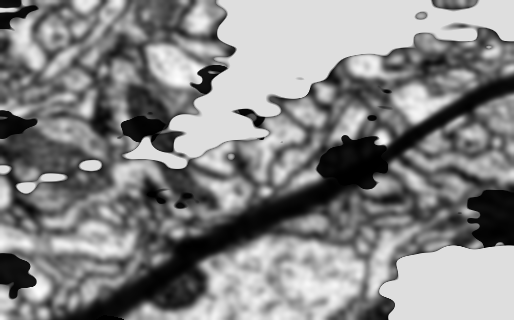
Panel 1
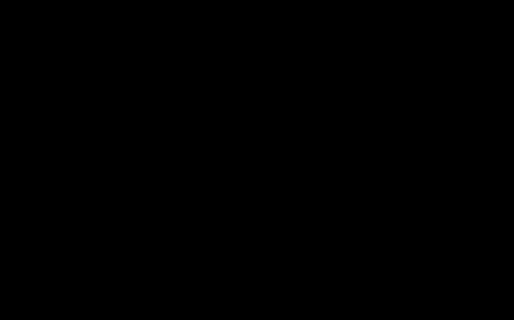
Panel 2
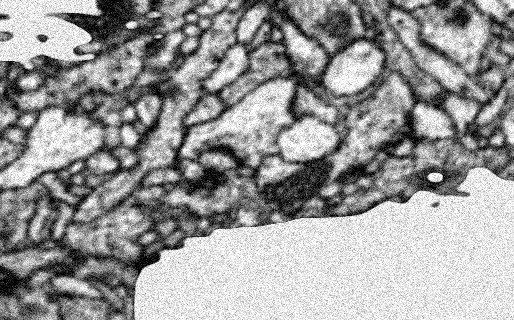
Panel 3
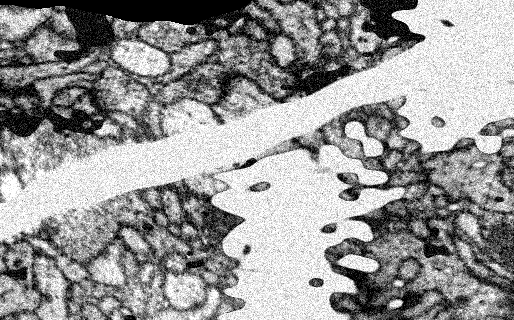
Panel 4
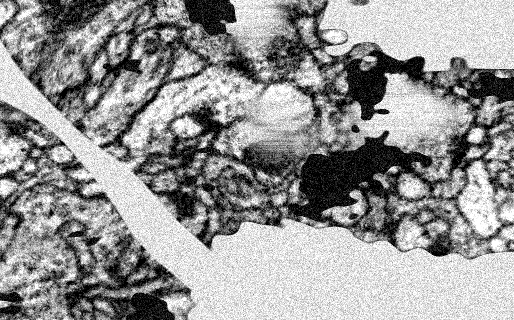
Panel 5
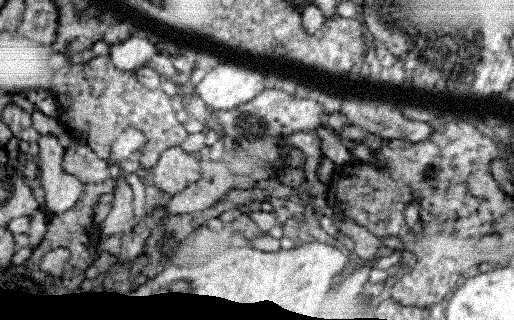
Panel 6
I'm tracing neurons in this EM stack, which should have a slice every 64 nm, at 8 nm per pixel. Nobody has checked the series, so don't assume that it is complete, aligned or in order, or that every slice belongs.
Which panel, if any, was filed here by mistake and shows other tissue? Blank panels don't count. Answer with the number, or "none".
none

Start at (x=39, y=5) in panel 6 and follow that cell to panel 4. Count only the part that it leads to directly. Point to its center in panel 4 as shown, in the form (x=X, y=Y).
(x=14, y=78)

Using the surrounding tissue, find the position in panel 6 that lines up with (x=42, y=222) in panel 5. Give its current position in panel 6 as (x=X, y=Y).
(x=458, y=160)

